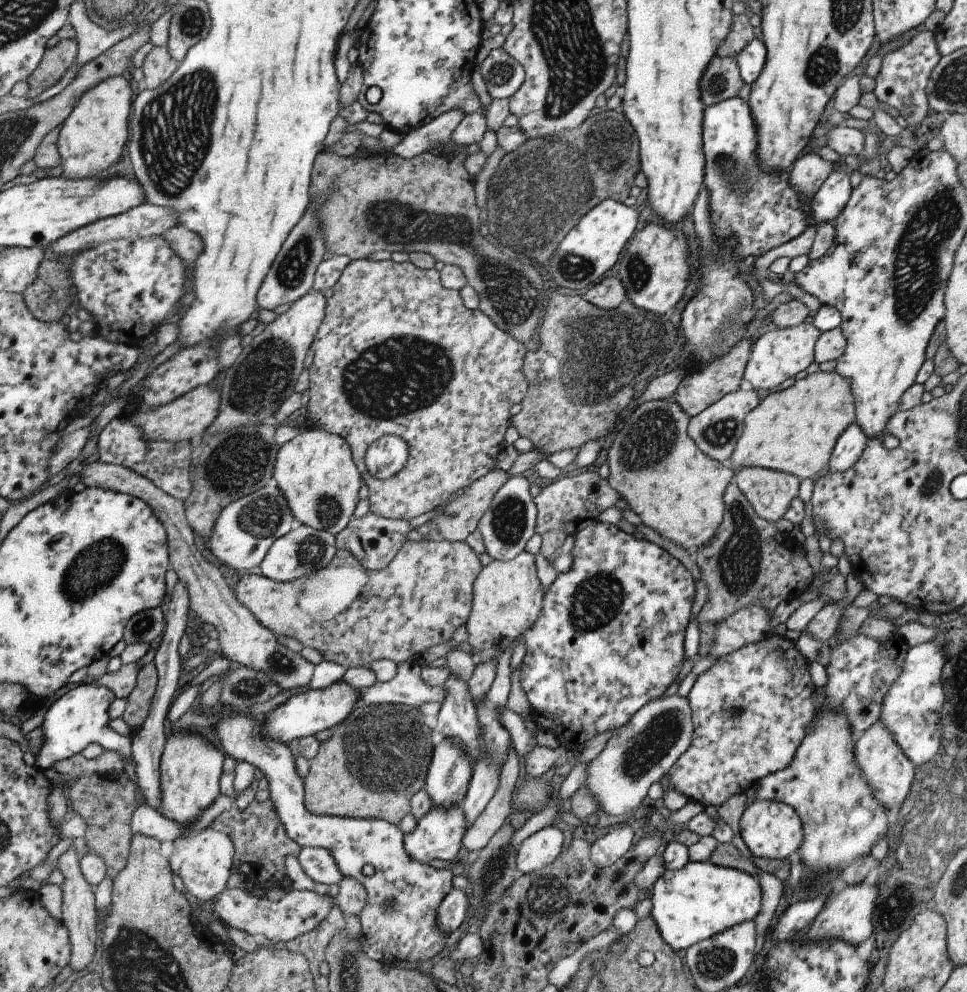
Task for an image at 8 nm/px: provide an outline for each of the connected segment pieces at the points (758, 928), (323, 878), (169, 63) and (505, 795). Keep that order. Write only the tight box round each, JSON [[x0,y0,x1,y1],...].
[[753,868,783,960],[296,847,342,884],[140,45,177,89],[461,750,519,855]]

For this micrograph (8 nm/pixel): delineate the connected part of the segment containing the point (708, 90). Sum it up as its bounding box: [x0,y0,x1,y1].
[699,56,743,107]

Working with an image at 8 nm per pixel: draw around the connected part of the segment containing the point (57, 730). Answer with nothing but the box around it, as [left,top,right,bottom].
[35,681,136,786]

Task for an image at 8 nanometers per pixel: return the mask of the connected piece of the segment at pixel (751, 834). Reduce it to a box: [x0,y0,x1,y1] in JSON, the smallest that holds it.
[738,799,803,858]

